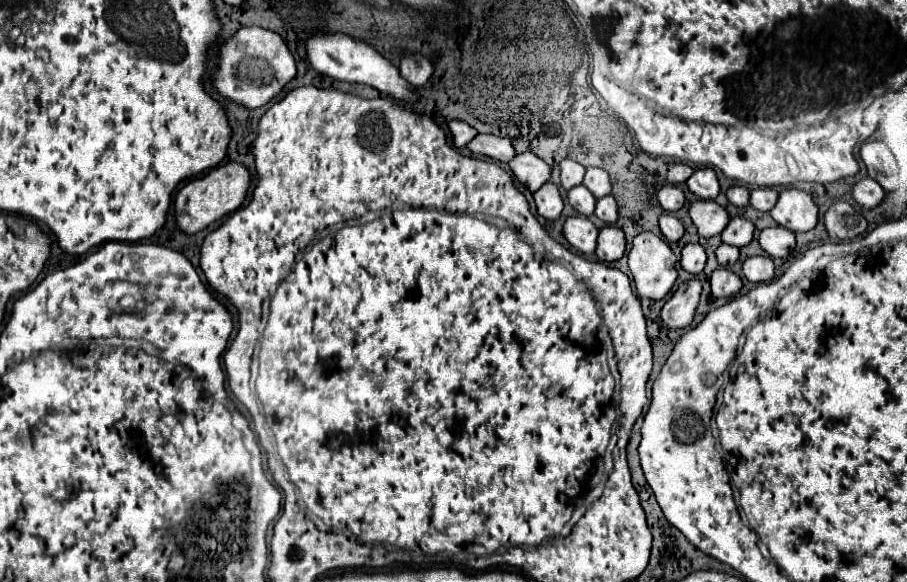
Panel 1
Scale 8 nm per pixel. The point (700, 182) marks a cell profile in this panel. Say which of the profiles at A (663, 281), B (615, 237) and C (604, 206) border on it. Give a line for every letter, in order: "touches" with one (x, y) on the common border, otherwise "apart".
A: apart
B: apart
C: apart

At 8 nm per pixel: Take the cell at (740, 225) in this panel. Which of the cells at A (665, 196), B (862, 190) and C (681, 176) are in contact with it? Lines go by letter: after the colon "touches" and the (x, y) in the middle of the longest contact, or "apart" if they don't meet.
A: apart
B: apart
C: apart

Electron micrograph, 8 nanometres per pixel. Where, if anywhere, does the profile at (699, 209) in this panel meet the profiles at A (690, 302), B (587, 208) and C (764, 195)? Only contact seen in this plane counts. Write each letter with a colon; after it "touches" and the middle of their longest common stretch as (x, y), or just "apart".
A: apart
B: apart
C: apart

